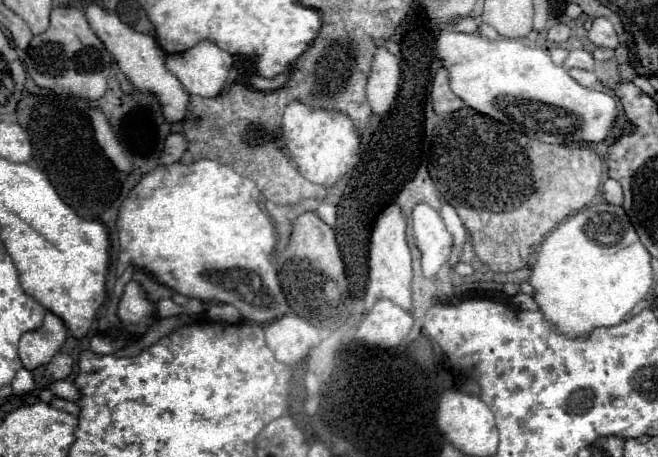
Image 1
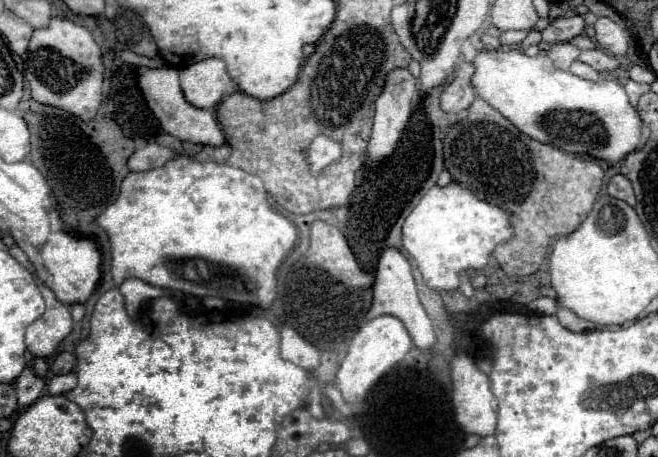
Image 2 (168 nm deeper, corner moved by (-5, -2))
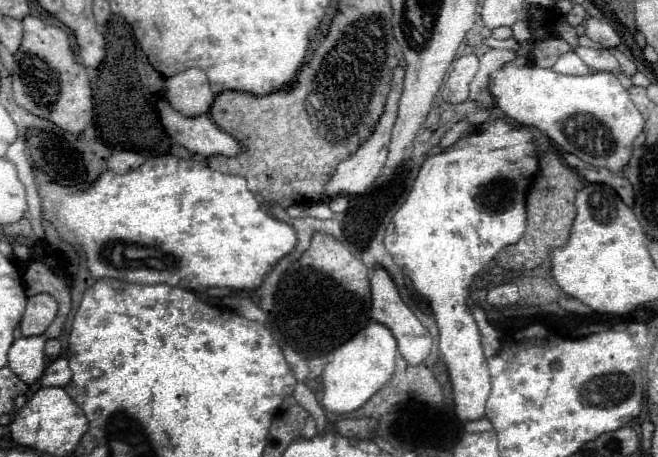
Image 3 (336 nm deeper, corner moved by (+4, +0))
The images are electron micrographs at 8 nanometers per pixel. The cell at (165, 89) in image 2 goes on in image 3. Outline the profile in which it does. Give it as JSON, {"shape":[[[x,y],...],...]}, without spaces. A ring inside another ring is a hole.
{"shape":[[[158,102],[160,120],[170,134],[170,138],[194,154],[208,156],[238,156],[240,144],[224,130],[220,130],[208,114],[196,118],[184,118],[180,112],[172,110],[168,102]]]}

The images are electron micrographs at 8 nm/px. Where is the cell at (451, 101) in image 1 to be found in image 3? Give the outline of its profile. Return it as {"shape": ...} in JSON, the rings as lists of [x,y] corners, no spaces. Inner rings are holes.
{"shape":[[[466,54],[466,56],[460,56],[456,62],[454,62],[454,68],[452,72],[448,74],[446,82],[442,84],[440,92],[442,92],[442,98],[446,102],[452,102],[452,104],[458,104],[458,102],[464,102],[468,98],[468,86],[474,78],[474,74],[478,72],[478,58],[476,54]]]}

